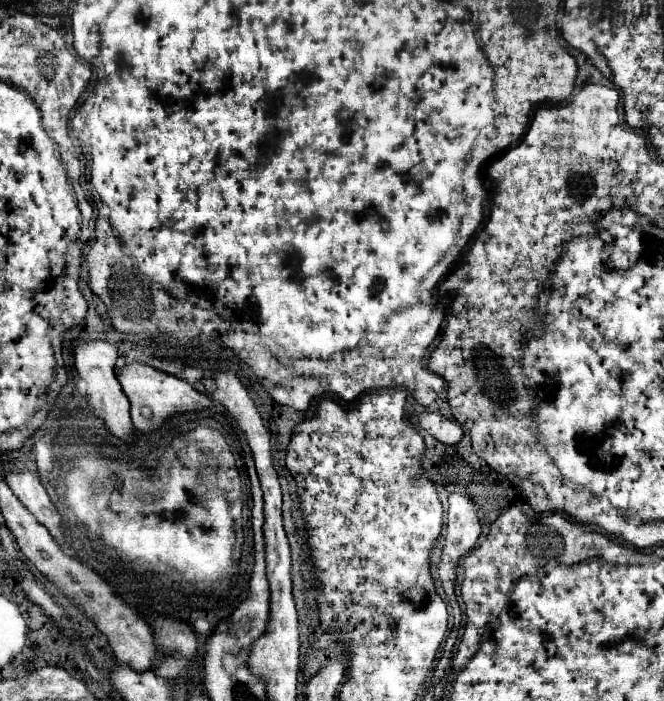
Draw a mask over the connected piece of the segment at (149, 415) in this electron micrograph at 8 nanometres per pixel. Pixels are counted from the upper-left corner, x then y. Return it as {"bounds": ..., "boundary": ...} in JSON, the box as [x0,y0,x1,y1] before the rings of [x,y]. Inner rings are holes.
{"bounds":[116,363,212,431],"boundary":[[[130,363],[130,365],[120,365],[116,367],[116,377],[122,385],[122,391],[126,393],[130,401],[130,415],[132,423],[138,431],[152,431],[162,425],[166,417],[172,417],[174,413],[184,413],[184,411],[194,411],[194,409],[204,409],[212,407],[212,401],[198,393],[188,381],[162,373],[150,365],[142,363]]]}

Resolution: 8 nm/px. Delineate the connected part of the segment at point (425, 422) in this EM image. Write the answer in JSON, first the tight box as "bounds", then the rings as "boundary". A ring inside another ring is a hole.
{"bounds":[416,413,462,445],"boundary":[[[420,413],[416,415],[416,423],[444,445],[454,445],[462,439],[462,427],[442,413]]]}

